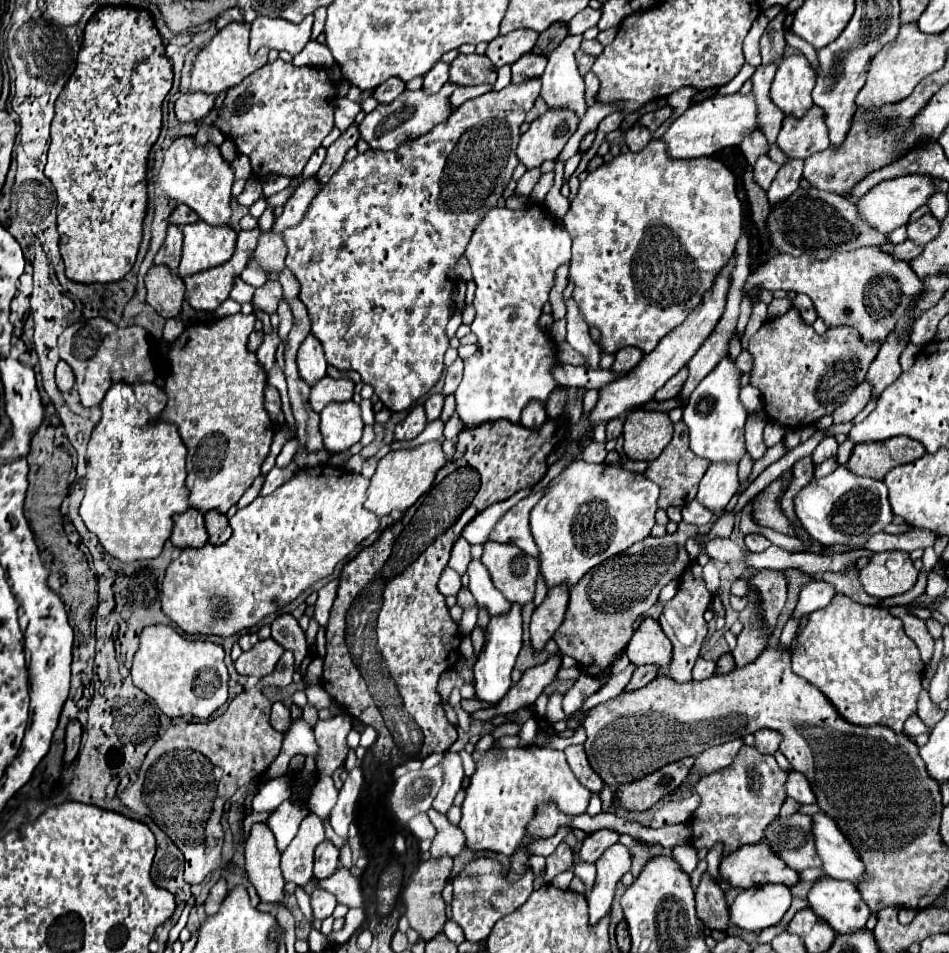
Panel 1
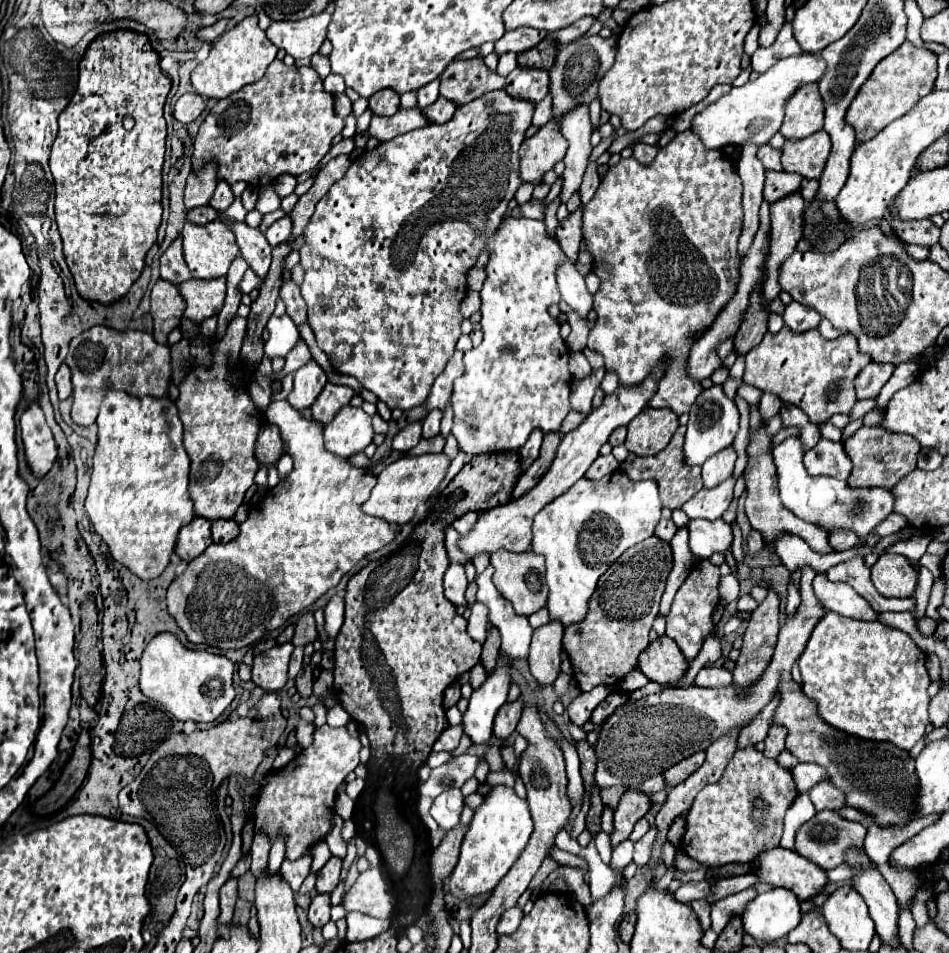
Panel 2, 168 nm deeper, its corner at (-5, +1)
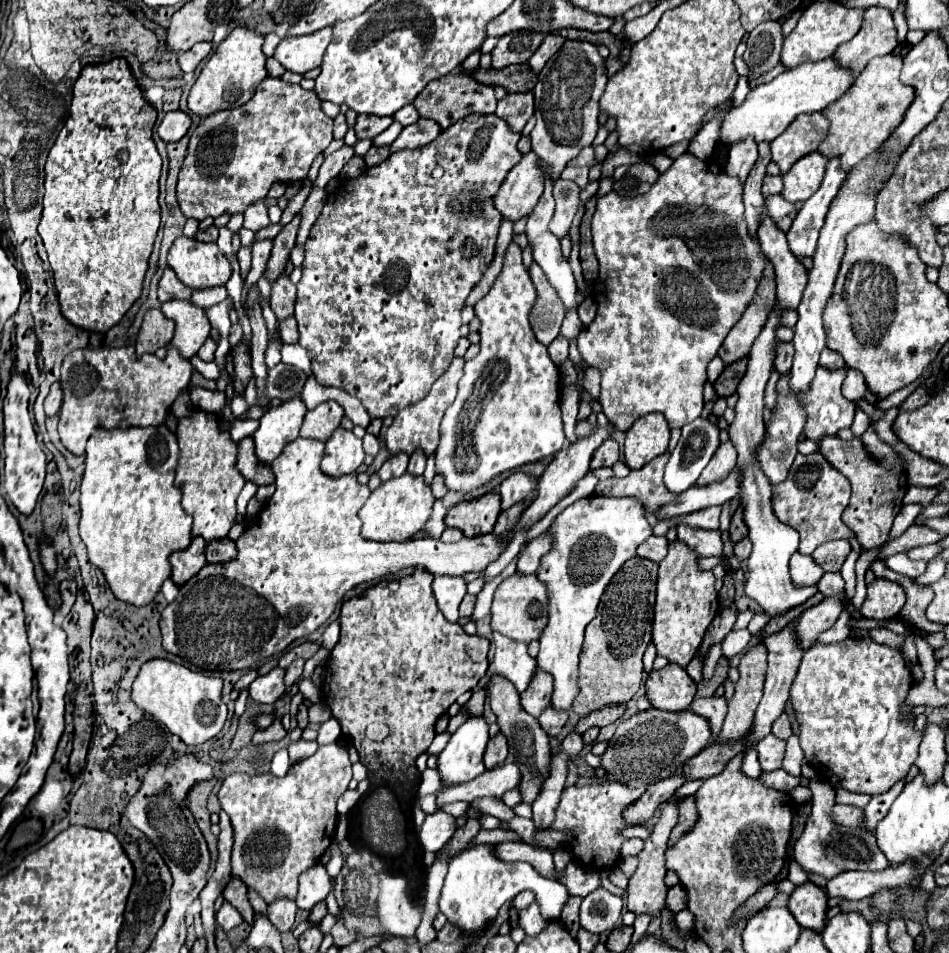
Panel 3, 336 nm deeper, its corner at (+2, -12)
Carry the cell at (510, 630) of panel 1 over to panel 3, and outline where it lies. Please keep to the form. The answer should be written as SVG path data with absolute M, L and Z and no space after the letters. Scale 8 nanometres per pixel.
M468 718L438 754L438 776L442 788L474 780L486 768L482 762L488 742L488 724L484 718Z

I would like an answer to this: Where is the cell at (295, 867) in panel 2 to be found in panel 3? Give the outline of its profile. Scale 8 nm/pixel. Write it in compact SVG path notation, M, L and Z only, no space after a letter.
M276 900L276 904L268 904L270 910L270 922L280 930L288 932L292 930L294 924L294 914L296 914L296 904L290 900Z

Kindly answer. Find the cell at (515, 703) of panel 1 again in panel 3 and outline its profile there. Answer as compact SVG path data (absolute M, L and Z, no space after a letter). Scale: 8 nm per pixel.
M498 734L498 736L490 738L490 742L486 746L486 754L484 754L484 766L486 766L486 770L492 770L498 764L502 764L506 760L506 756L508 756L508 744L506 744L504 736Z

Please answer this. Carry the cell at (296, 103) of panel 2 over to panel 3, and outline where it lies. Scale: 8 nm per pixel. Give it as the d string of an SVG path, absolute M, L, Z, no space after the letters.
M266 76L264 82L258 84L254 96L248 104L222 110L208 118L204 118L198 128L190 136L188 154L182 162L176 186L176 198L180 210L186 218L204 220L216 218L220 214L242 214L250 204L266 198L268 188L274 182L298 182L308 174L314 158L332 142L332 118L322 112L320 100L316 100L314 90L304 90L300 84L288 84L282 78Z

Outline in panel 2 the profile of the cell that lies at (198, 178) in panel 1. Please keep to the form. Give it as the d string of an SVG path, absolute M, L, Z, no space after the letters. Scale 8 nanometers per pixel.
M219 215L217 221L223 221L233 231L237 245L241 249L241 257L249 263L249 267L259 277L265 277L269 271L269 265L271 265L271 245L267 243L265 235L259 229L251 229L247 223L231 221L223 215Z

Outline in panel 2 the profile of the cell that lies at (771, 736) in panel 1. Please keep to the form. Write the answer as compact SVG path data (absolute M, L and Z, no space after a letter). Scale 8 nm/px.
M773 725L765 737L765 755L767 757L777 757L783 749L785 749L785 737L787 737L787 729Z

